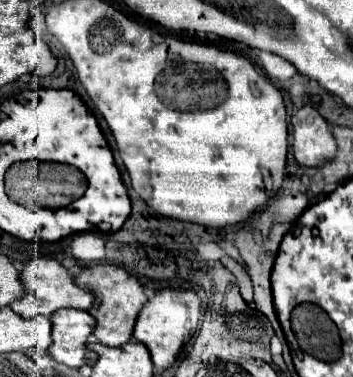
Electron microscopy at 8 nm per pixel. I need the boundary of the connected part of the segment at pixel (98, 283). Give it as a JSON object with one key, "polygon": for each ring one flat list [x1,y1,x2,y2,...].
{"polygon":[[99,264,91,268,83,268,81,274,75,278,75,282,81,288,87,288,95,296,95,306,91,308,91,314,97,320,95,338,111,348,125,346,131,340,135,318,139,316,139,310,147,304,147,296,143,286,135,276,131,276,125,268,111,266,111,264]]}

